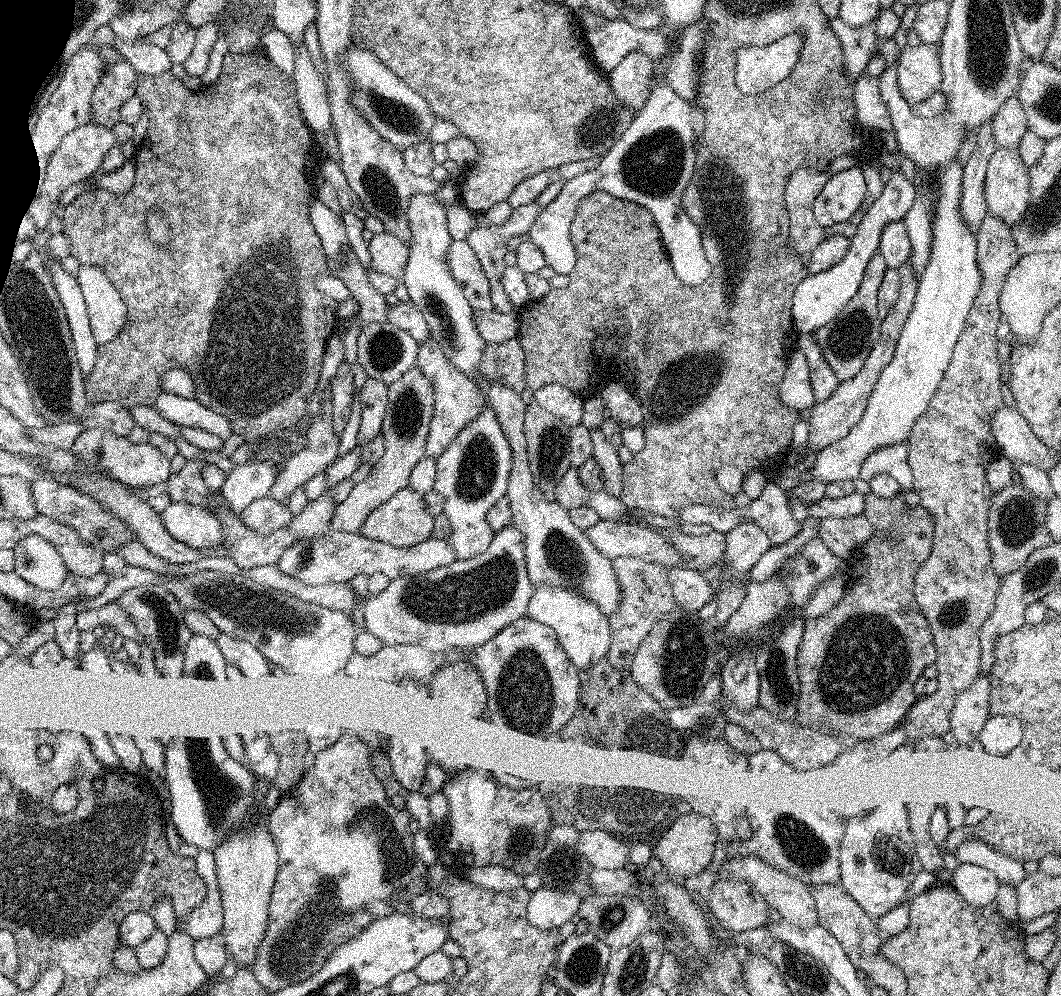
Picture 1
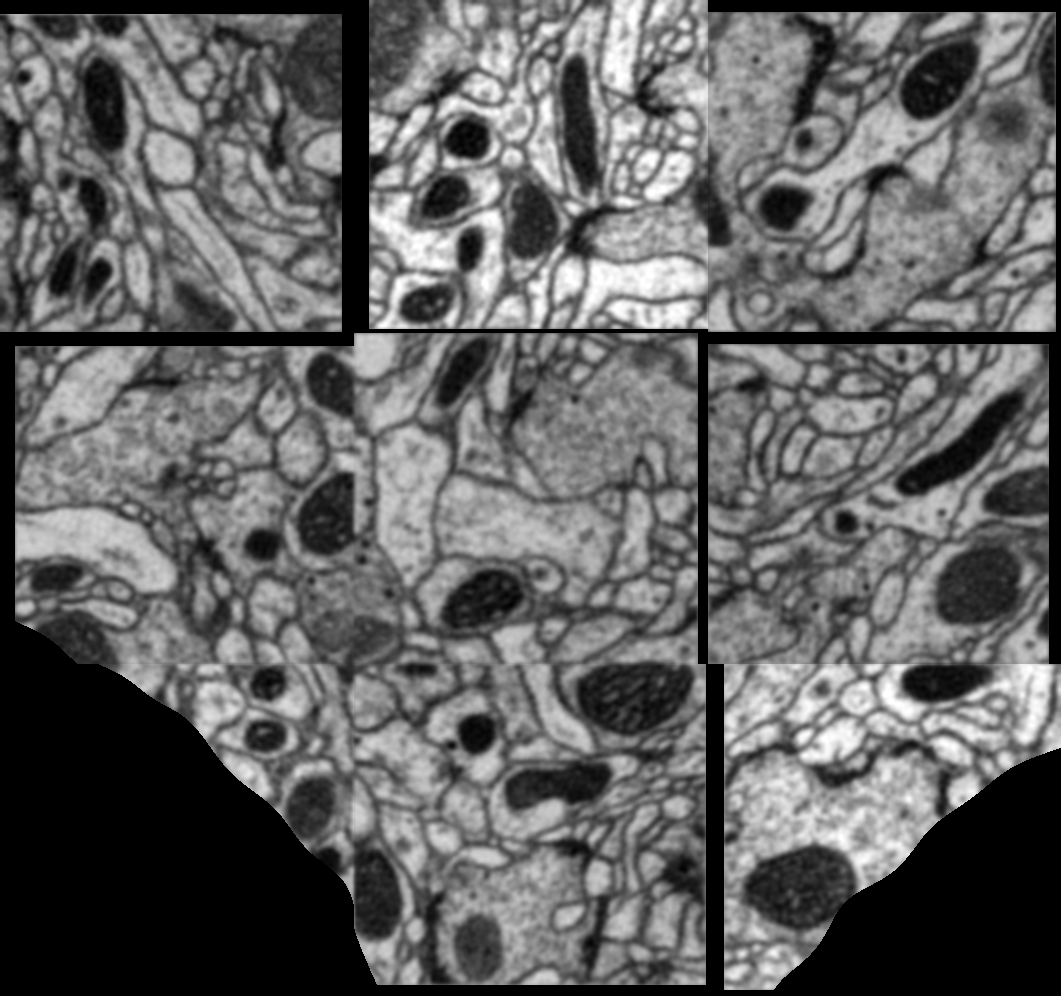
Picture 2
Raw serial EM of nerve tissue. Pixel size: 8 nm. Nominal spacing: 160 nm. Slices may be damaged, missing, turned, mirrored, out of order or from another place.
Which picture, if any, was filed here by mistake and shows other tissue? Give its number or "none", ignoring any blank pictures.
none

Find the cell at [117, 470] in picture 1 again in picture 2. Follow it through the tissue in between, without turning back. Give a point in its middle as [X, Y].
[196, 79]

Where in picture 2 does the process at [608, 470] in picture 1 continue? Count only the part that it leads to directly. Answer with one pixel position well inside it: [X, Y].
[655, 279]

